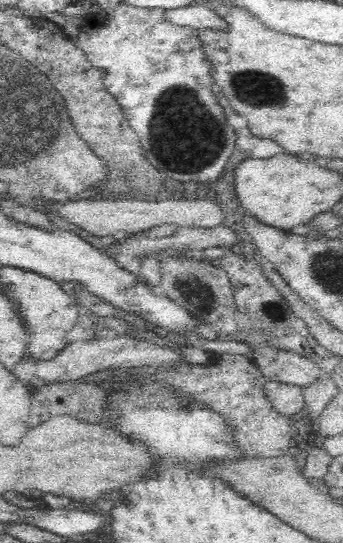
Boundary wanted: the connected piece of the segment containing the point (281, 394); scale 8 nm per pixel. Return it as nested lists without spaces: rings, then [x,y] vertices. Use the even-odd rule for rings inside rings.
[[[270,381],[265,388],[266,397],[274,411],[280,412],[287,419],[306,407],[303,388],[298,385],[280,384]]]

